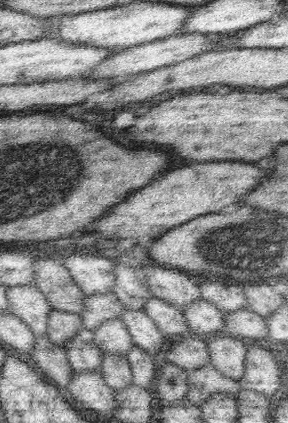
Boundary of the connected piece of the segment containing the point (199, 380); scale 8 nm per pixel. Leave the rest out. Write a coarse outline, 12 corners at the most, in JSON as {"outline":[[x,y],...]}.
{"outline":[[212,364],[187,371],[188,397],[195,406],[214,393],[236,397],[238,380]]}

